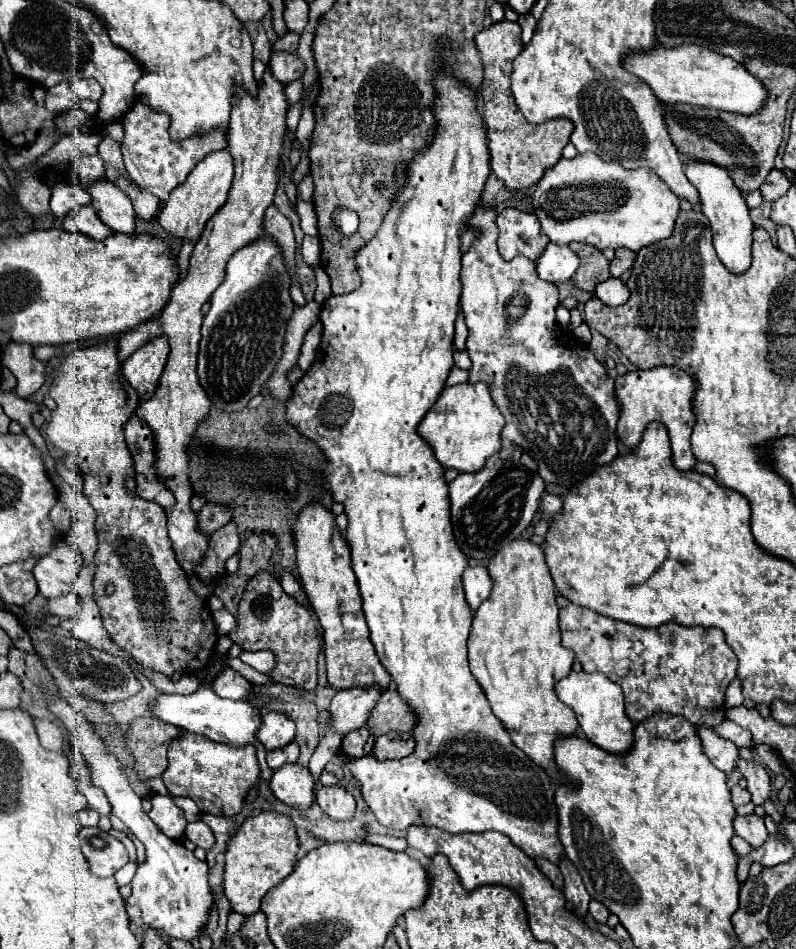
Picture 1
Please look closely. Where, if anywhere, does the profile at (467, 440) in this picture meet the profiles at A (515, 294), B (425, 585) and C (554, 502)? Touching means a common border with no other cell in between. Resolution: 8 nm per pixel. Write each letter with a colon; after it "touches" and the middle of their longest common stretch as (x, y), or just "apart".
A: touches (494, 402)
B: touches (425, 439)
C: apart

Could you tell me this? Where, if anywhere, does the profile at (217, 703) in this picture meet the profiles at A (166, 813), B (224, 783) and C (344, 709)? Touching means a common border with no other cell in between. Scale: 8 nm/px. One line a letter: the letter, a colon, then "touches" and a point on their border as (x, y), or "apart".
A: apart
B: touches (229, 744)
C: apart

